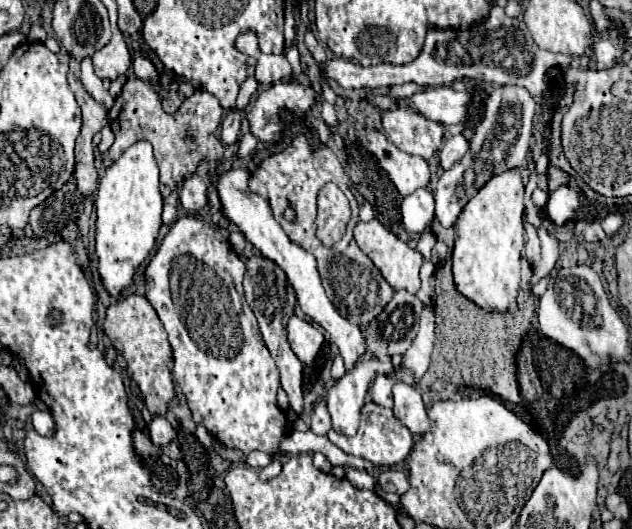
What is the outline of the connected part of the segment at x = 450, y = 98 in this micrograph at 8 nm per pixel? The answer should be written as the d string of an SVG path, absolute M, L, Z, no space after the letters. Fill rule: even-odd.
M444 85L428 87L424 93L416 93L412 97L412 109L448 127L448 125L466 121L470 99L472 95L468 91L454 91Z

